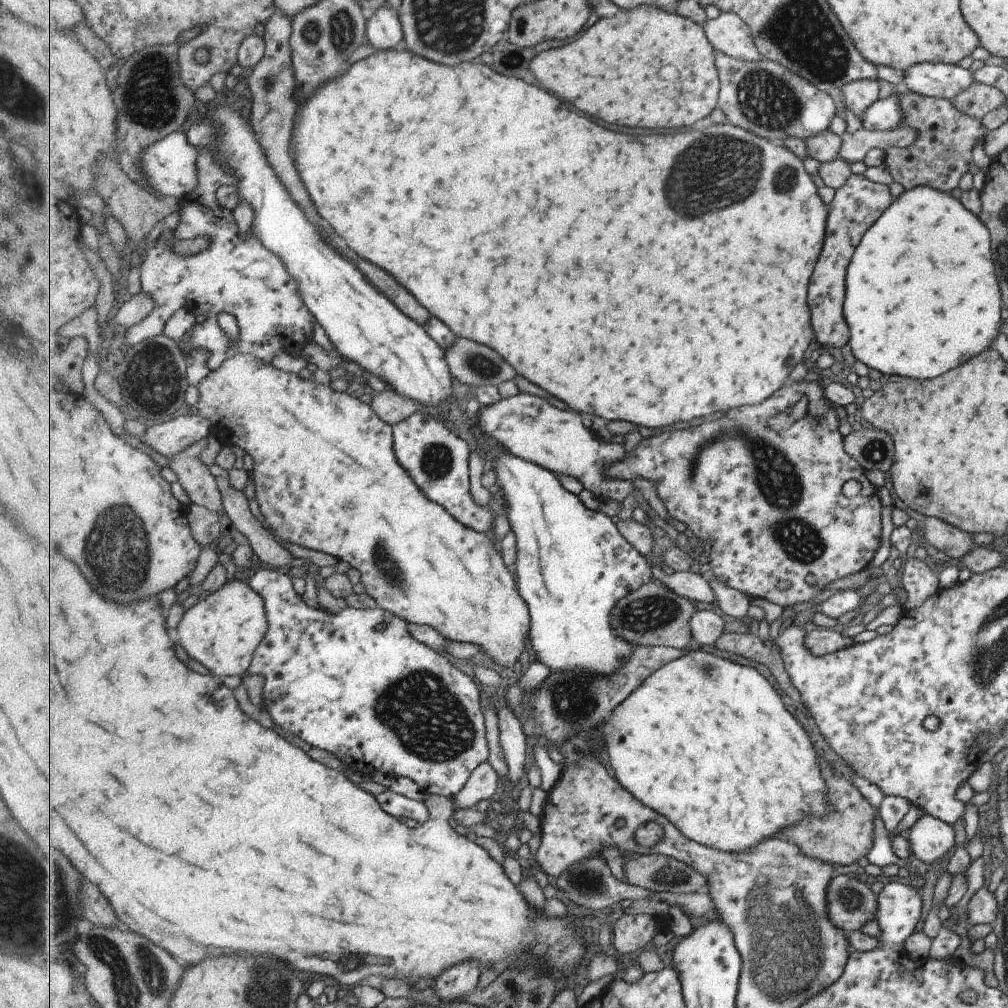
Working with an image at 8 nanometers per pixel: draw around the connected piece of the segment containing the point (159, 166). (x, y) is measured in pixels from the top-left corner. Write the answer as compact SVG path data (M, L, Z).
M185 130L176 131L164 140L153 144L143 153L143 166L149 183L166 197L176 197L179 199L184 196L192 197L201 189L200 170L198 170L198 148L188 143L188 136Z

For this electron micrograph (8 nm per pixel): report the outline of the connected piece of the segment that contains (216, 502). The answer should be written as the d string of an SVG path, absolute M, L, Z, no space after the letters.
M208 438L194 444L192 450L168 458L169 468L179 477L179 482L188 492L192 502L225 515L223 494L211 466L202 464L200 454L208 448Z

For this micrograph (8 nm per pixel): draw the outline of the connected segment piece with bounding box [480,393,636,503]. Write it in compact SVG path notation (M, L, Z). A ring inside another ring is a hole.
M520 393L494 406L482 406L480 416L482 430L492 435L515 455L532 463L540 463L559 476L573 476L581 480L588 490L606 500L618 500L622 503L634 493L636 482L632 479L608 476L608 468L626 458L626 448L622 444L602 440L595 431L584 424L584 414L572 408L556 408L544 397Z

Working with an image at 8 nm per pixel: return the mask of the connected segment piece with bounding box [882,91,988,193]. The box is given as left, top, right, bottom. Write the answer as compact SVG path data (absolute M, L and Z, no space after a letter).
M911 91L900 93L899 102L901 110L907 112L905 120L901 120L901 126L909 125L916 129L917 135L910 146L889 146L882 149L885 152L884 165L892 175L893 180L902 184L906 191L917 186L931 186L936 190L950 193L958 186L962 175L968 171L968 162L971 161L972 148L974 148L978 136L984 138L988 132L983 129L980 120L963 115L948 99L923 97Z

